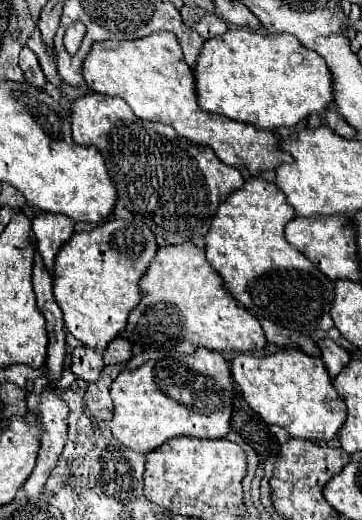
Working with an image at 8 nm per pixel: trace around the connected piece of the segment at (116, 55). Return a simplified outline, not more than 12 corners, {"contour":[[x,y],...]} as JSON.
{"contour":[[172,32],[96,42],[94,92],[172,126],[252,176],[292,156],[278,134],[204,112]]}

